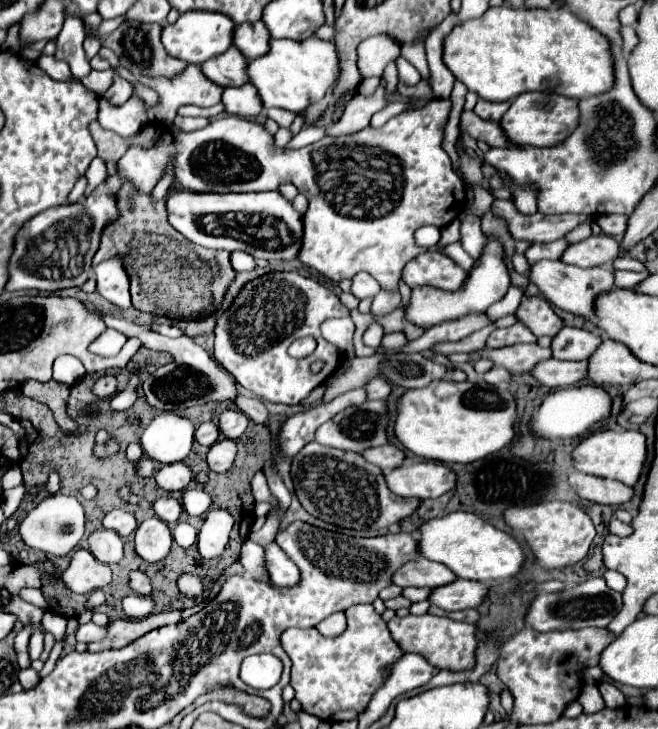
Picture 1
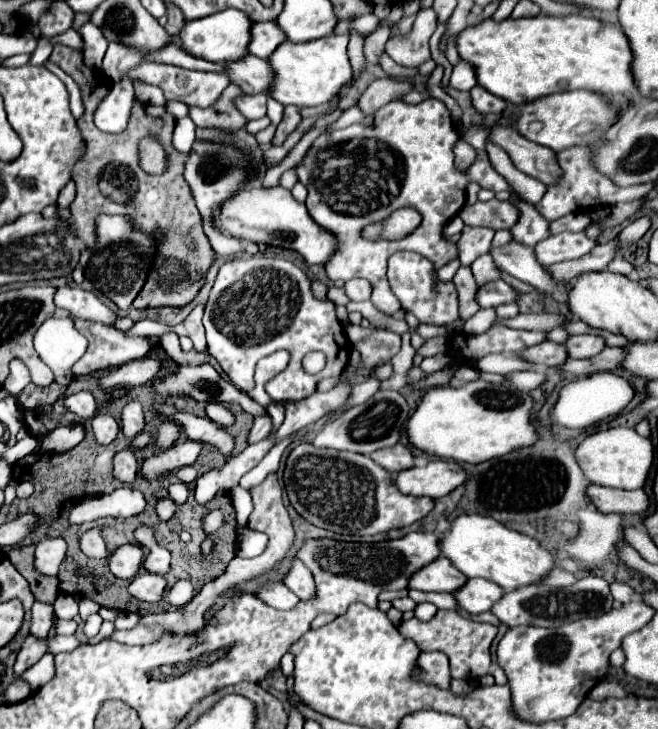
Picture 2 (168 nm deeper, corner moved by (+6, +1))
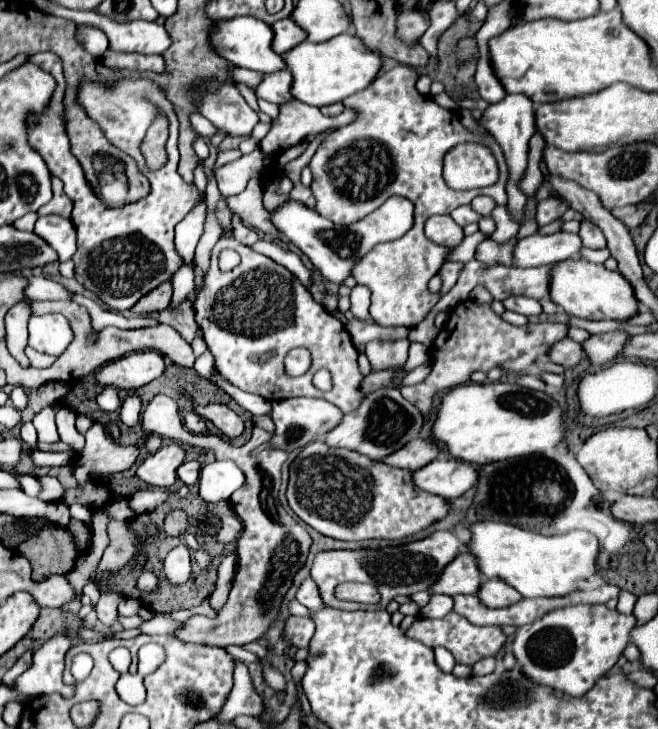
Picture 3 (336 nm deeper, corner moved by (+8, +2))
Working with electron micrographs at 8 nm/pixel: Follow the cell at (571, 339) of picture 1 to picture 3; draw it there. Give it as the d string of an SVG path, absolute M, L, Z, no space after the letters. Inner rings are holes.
M608 331L602 335L592 335L582 347L592 365L606 365L622 353L628 339L630 335L626 331Z

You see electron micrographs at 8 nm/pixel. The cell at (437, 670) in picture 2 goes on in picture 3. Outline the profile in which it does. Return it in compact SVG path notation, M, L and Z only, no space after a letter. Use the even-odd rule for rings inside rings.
M436 647L436 649L434 649L434 655L436 655L436 665L438 665L438 667L440 667L444 673L450 673L450 671L454 669L456 661L454 661L452 653L448 653L446 649Z

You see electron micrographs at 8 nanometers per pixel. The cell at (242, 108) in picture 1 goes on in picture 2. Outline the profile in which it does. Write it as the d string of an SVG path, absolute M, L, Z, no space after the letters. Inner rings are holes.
M242 94L234 98L234 106L246 120L254 120L266 116L266 98L268 98L266 94L256 94L256 96Z

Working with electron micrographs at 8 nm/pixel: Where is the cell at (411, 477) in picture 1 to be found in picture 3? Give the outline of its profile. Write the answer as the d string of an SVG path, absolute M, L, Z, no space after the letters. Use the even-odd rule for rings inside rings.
M444 457L414 471L414 483L444 499L458 499L478 481L478 471L460 459Z

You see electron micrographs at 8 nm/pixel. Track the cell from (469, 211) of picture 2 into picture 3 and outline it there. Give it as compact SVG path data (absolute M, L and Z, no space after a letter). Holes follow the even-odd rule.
M464 205L464 207L458 207L456 211L450 213L450 217L460 225L460 227L466 227L468 223L476 223L478 219L482 219L478 213L472 211L470 205Z

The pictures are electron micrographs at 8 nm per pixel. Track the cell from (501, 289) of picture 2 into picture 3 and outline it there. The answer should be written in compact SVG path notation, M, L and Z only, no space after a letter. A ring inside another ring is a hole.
M508 297L508 299L504 301L504 305L506 305L508 311L514 311L514 313L520 313L520 315L526 315L526 317L530 317L530 315L540 315L540 313L542 313L540 301L528 299L528 297Z

